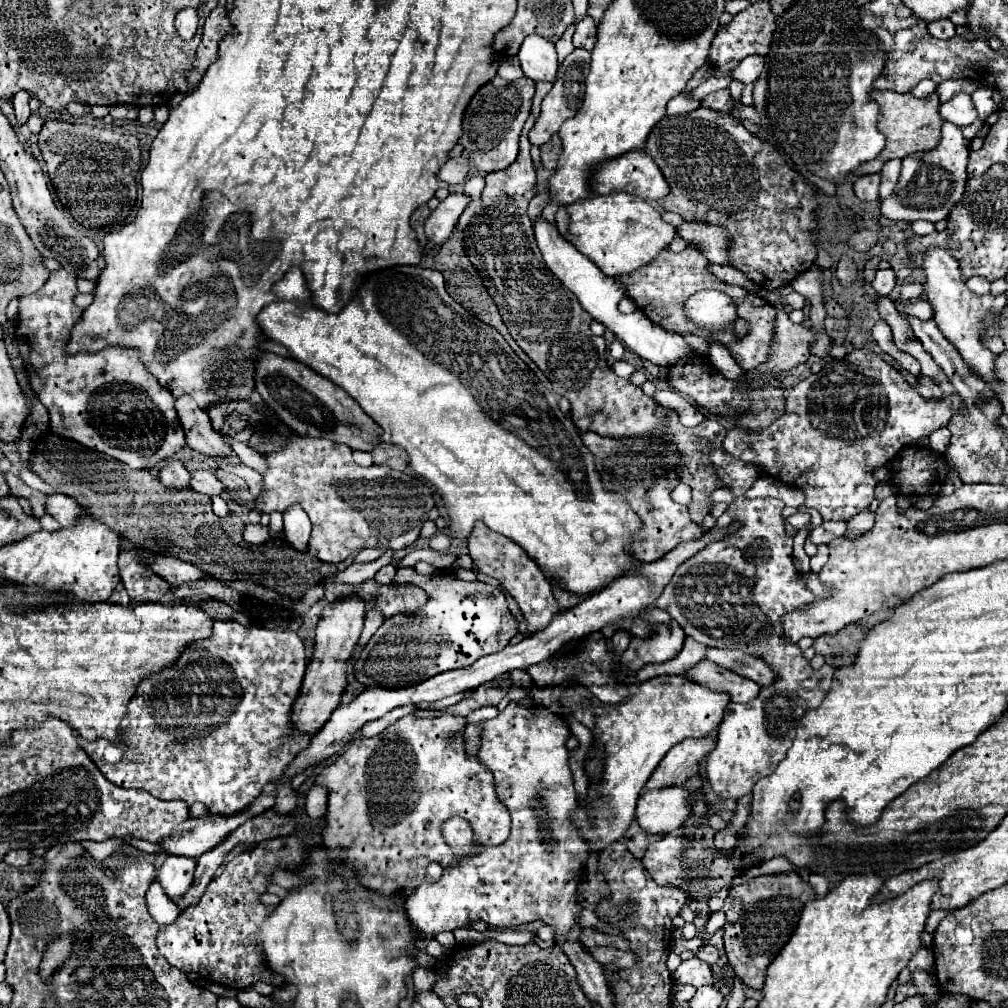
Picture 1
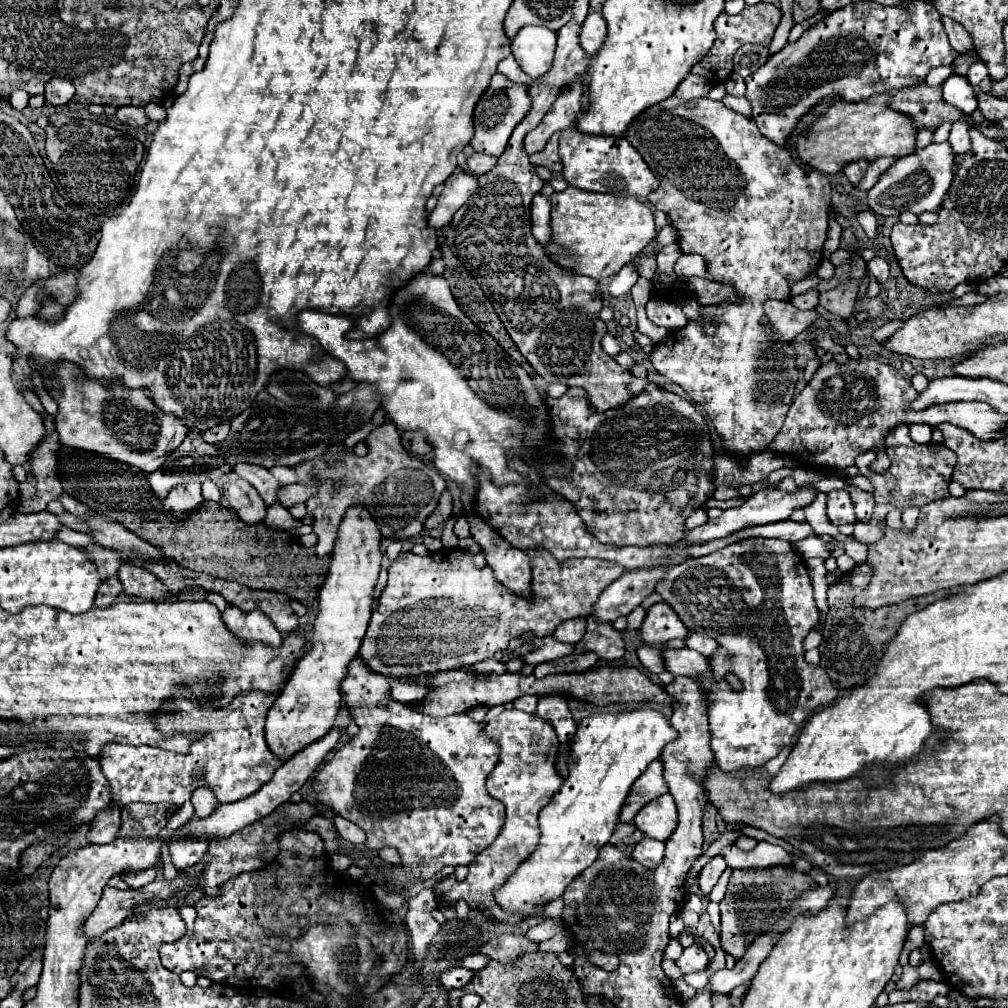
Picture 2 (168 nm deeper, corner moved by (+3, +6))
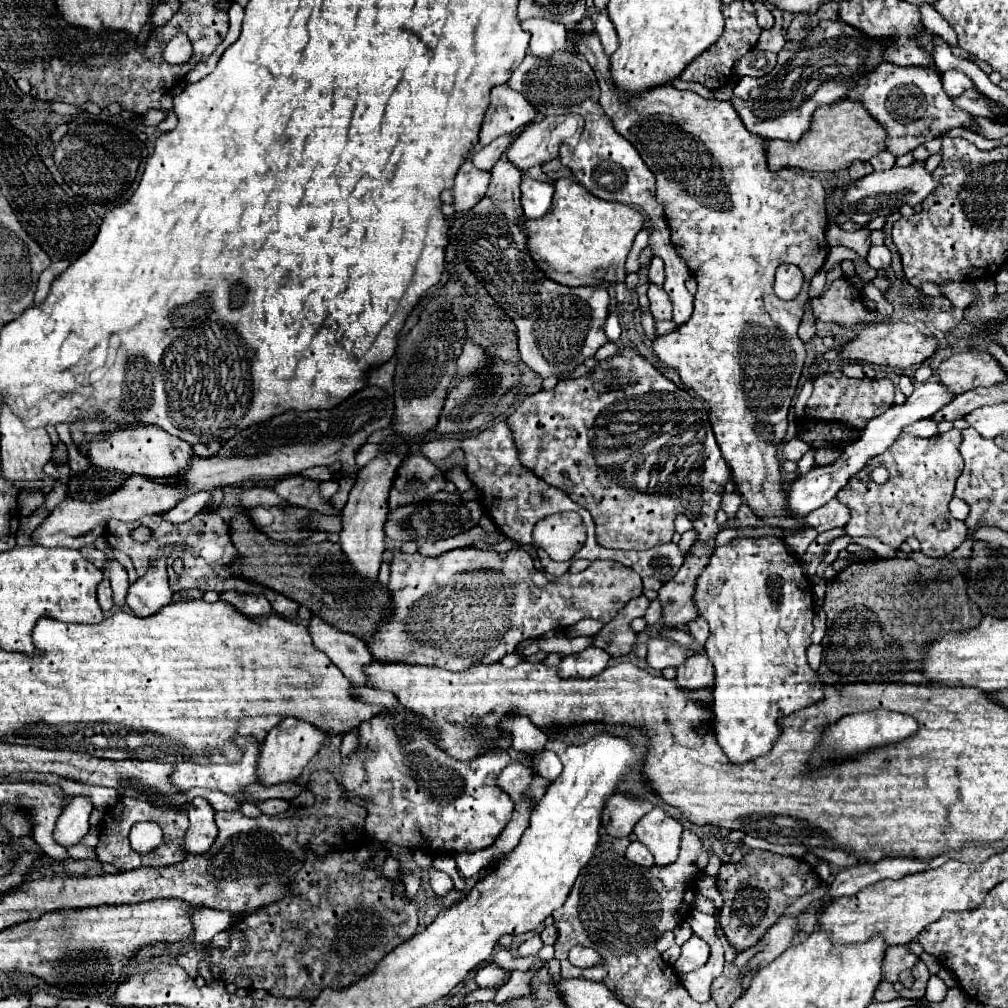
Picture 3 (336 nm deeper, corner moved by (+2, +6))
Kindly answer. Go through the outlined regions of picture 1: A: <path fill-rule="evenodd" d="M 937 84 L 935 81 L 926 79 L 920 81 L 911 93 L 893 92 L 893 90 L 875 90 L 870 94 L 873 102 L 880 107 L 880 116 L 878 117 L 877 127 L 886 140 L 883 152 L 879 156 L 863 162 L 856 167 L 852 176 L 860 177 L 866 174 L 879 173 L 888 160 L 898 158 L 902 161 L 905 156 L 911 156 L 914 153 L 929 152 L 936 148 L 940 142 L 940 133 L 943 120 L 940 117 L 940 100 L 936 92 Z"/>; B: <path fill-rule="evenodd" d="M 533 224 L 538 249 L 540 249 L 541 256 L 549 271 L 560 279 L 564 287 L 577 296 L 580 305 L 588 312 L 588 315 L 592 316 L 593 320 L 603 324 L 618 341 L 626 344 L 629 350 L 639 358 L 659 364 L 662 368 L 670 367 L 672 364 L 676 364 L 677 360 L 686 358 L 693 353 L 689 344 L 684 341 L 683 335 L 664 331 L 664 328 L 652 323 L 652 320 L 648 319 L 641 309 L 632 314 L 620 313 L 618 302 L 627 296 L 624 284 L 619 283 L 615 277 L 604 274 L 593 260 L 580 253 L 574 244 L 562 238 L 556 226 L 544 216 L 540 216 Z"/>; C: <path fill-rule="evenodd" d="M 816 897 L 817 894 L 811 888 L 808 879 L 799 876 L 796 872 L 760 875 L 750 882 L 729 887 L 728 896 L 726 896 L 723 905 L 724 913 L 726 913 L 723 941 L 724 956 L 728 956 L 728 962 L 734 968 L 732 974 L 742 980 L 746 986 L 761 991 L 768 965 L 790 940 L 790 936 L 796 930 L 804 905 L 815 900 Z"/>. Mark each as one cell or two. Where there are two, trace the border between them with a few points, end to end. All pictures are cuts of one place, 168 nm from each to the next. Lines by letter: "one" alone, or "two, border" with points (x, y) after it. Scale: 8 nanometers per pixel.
A: two, border (935, 91), (925, 97), (915, 97), (911, 92)
B: one
C: one

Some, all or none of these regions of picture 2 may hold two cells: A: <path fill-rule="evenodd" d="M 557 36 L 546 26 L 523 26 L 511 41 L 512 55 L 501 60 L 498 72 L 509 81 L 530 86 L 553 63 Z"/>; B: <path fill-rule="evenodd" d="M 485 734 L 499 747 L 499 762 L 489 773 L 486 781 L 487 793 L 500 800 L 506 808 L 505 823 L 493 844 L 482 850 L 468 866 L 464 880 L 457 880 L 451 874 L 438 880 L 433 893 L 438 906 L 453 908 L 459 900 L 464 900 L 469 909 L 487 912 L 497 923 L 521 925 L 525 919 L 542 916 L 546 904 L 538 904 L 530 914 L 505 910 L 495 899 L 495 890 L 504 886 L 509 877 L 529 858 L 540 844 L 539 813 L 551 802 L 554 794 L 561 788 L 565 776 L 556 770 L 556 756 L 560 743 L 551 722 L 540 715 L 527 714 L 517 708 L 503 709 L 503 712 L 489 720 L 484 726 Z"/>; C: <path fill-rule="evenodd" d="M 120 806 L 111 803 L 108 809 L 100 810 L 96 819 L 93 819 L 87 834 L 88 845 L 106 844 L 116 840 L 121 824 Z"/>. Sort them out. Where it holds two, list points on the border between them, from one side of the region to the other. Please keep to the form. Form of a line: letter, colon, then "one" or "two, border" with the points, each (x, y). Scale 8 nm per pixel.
A: two, border (512, 54), (520, 67), (530, 77), (536, 78)
B: one
C: one

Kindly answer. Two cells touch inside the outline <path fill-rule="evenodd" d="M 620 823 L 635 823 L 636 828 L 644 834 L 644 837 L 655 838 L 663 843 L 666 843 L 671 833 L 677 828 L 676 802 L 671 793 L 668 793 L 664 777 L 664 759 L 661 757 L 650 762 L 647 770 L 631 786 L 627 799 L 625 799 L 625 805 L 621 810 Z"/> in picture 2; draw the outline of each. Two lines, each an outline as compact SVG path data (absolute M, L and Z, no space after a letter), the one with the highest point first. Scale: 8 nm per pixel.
M664 759L650 762L647 770L635 780L621 810L620 823L633 823L637 812L658 796L668 793L664 777Z
M665 793L645 804L637 812L633 823L644 837L666 843L678 823L676 802L671 793Z

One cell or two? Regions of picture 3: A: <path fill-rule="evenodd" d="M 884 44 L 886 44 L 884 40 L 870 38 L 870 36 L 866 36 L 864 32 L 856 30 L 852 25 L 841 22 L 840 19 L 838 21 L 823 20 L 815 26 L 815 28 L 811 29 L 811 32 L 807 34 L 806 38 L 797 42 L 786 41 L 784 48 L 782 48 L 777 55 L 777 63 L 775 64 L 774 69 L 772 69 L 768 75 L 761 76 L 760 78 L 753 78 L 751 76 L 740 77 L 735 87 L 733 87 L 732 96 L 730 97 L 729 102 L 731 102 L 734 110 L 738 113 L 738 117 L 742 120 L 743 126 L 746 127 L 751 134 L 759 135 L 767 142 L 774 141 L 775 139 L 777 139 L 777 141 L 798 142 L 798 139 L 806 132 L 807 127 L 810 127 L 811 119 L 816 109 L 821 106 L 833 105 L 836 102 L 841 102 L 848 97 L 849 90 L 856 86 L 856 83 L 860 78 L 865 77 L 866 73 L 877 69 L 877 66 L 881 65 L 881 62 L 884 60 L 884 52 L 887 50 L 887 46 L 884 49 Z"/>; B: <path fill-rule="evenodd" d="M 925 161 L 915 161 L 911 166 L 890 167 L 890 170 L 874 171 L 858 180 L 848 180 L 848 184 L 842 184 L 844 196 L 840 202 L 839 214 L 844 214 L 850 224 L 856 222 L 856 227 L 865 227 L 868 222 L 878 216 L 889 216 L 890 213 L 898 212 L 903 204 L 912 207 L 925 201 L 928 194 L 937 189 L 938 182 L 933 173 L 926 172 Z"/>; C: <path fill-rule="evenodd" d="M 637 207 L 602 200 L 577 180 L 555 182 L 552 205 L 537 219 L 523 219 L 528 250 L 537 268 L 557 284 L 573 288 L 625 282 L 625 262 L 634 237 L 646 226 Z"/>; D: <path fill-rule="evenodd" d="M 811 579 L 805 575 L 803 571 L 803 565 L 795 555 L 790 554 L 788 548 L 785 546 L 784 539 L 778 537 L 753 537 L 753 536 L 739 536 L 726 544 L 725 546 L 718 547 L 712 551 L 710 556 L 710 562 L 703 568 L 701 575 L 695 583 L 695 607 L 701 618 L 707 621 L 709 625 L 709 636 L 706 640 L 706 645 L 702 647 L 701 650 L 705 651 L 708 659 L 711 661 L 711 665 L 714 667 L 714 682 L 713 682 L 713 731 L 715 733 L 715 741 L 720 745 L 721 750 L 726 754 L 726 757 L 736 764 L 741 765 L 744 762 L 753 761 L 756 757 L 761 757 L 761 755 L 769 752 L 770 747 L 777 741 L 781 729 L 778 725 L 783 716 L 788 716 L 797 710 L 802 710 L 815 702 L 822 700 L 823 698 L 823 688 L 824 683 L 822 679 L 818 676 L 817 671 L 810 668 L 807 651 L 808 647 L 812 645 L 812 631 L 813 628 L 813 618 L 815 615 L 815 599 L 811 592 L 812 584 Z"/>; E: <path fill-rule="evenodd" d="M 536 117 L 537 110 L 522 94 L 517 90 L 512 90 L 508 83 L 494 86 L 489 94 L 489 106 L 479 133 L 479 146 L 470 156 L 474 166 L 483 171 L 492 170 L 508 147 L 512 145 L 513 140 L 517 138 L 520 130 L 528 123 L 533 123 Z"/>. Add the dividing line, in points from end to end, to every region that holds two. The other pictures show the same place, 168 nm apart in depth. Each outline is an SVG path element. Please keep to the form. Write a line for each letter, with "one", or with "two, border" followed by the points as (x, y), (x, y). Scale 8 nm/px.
A: one
B: one
C: one
D: one
E: two, border (519, 131), (514, 130), (502, 134), (486, 145), (479, 146)

